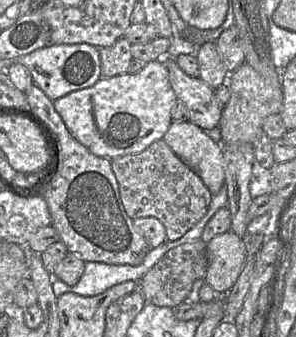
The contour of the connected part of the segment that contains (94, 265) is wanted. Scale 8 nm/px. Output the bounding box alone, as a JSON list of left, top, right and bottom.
[53,184,228,298]

